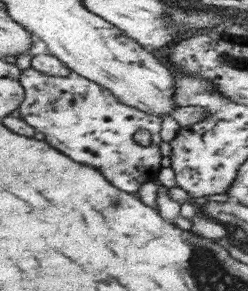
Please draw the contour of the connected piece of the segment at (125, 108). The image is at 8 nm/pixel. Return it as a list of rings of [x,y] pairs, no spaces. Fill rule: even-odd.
[[[29,67],[22,72],[20,80],[26,90],[26,97],[19,108],[20,116],[27,121],[35,131],[44,135],[43,142],[60,149],[77,164],[85,164],[89,168],[95,168],[107,182],[112,181],[113,188],[120,188],[125,192],[137,194],[143,184],[153,182],[159,176],[163,154],[159,150],[162,140],[163,117],[151,115],[141,111],[133,105],[125,104],[104,85],[97,84],[84,76],[71,72],[69,76],[47,76],[39,70]],[[139,130],[148,130],[151,135],[151,144],[141,146],[135,142],[135,134]]]

